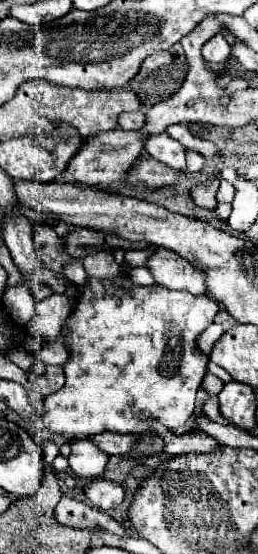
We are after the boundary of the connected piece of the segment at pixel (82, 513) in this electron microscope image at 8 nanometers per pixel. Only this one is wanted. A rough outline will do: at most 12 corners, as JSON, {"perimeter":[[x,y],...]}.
{"perimeter":[[63,496],[55,508],[59,524],[101,530],[121,538],[123,526],[107,512]]}

